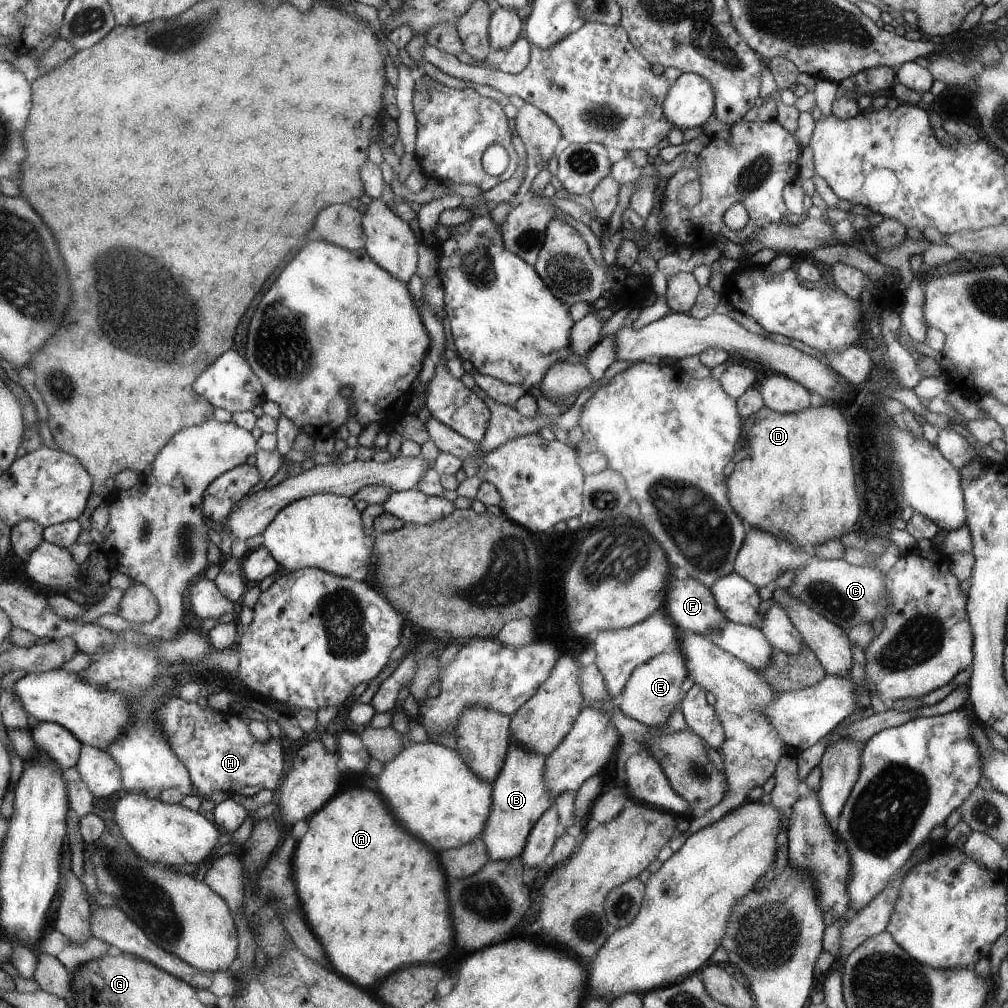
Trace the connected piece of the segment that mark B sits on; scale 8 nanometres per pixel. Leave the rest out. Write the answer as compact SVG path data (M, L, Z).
M510 743L507 758L498 778L494 779L493 808L488 826L480 837L486 845L490 861L505 861L520 857L535 822L554 806L553 796L547 787L547 758L529 751L518 743Z

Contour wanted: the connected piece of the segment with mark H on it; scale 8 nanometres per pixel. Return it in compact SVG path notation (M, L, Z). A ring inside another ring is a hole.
M170 697L159 706L157 722L168 746L175 751L175 755L187 766L187 769L191 770L191 781L202 800L210 799L214 793L222 793L229 797L235 794L242 794L244 797L254 796L264 788L275 793L276 788L281 788L284 784L284 748L280 746L278 740L270 739L266 743L254 740L241 714L229 710L220 712L210 706L202 707L197 702Z

